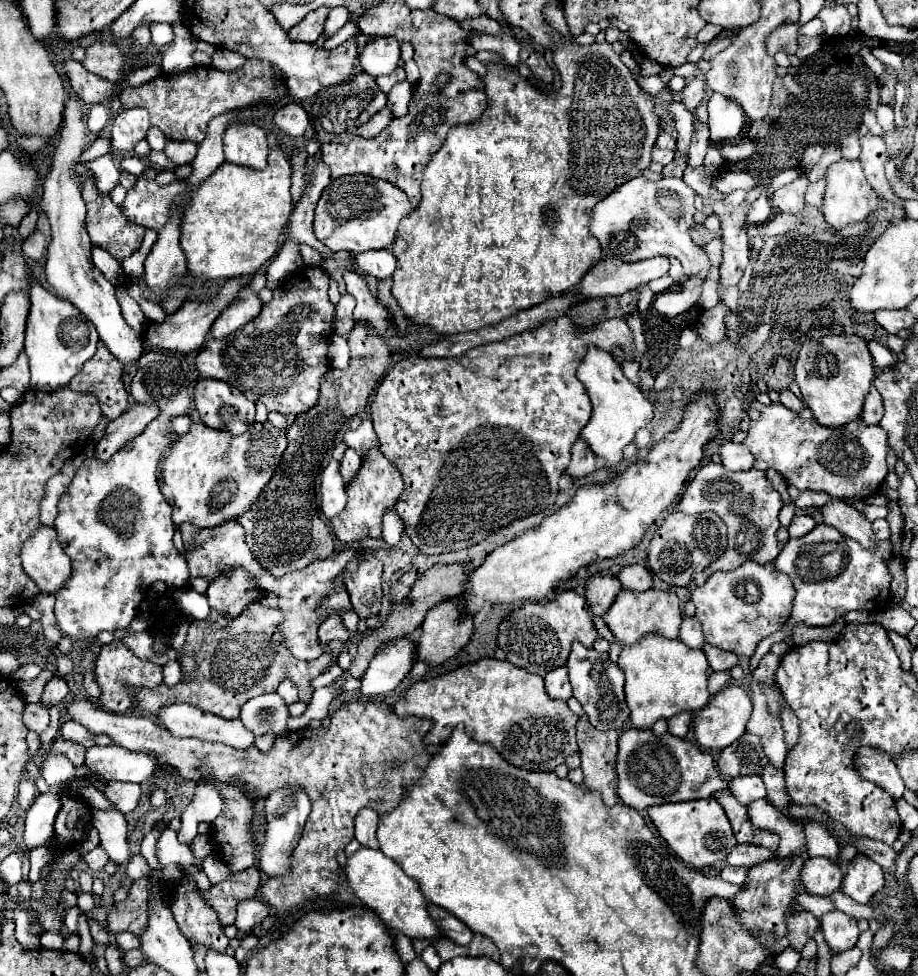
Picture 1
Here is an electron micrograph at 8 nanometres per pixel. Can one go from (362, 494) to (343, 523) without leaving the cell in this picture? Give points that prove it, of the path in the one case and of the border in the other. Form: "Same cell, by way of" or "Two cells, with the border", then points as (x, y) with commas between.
Same cell, by way of (360, 511)

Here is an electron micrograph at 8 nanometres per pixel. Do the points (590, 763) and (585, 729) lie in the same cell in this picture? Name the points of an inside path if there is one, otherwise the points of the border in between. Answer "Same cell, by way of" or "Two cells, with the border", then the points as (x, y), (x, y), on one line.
Same cell, by way of (587, 747)

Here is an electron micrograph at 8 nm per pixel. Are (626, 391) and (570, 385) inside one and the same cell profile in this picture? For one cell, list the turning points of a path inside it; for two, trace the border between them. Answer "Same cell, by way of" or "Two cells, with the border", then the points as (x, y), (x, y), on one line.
Two cells, with the border (585, 427), (591, 420), (592, 405), (589, 394), (585, 386), (579, 381), (576, 372), (581, 366), (589, 348)

